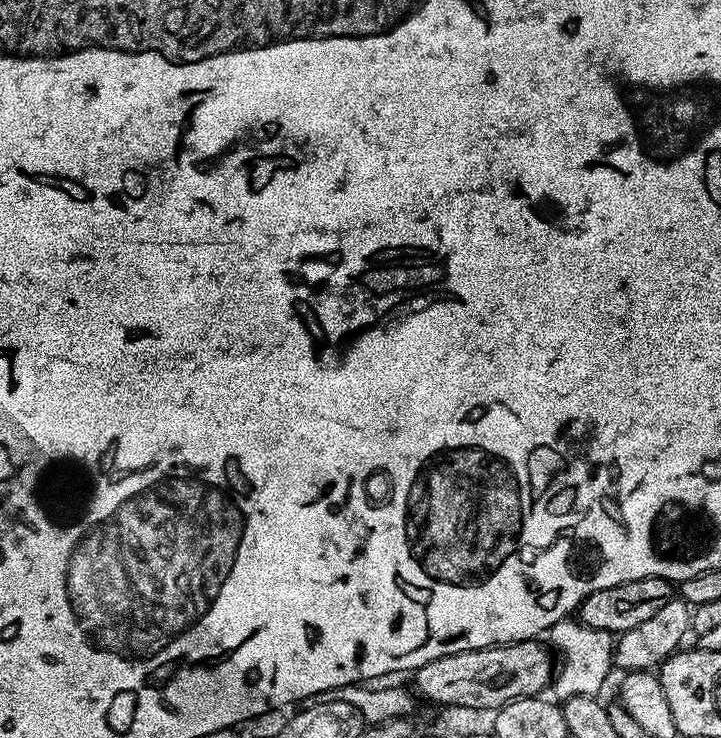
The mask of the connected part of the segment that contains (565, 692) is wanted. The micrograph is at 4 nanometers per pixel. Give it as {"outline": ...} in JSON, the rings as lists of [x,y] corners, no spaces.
{"outline":[[[565,618],[549,628],[546,636],[547,639],[550,638],[549,645],[564,656],[561,672],[559,669],[553,677],[553,697],[560,702],[574,697],[597,697],[614,666],[613,650],[616,640],[613,633],[586,627],[574,618]]]}

